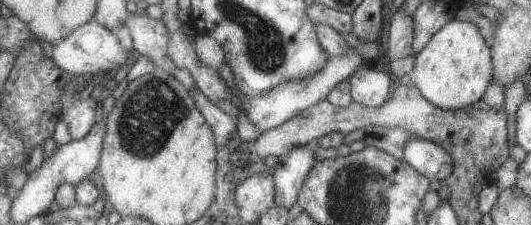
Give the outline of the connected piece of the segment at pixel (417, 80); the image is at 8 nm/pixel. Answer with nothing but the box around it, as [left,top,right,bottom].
[410,19,492,111]

